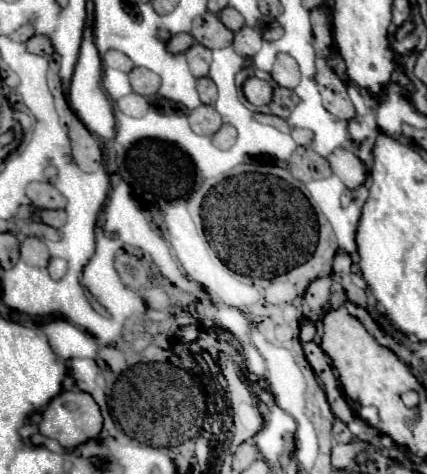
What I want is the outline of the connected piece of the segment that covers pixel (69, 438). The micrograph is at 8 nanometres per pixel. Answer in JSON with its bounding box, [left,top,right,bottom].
[40,391,102,447]

